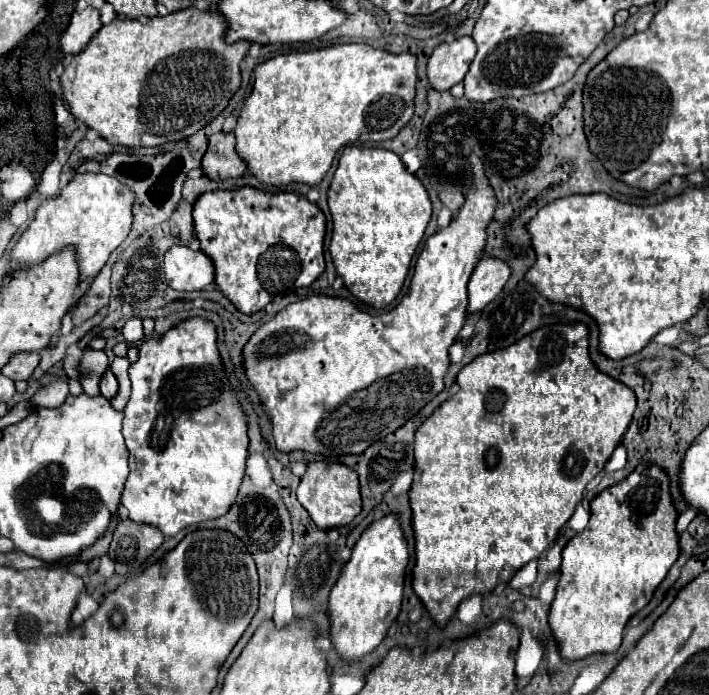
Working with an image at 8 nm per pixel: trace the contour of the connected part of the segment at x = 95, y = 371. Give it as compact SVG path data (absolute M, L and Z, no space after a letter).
M84 348L82 358L80 358L80 384L84 394L90 394L92 398L100 394L100 380L104 376L104 372L108 370L108 356L104 354L104 350L92 350L92 348Z

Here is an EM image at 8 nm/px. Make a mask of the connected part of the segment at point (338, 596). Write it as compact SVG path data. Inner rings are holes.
M388 514L372 522L362 532L360 540L352 548L350 560L330 592L330 636L334 648L344 660L360 660L384 640L388 628L400 612L408 562L408 542L396 514Z

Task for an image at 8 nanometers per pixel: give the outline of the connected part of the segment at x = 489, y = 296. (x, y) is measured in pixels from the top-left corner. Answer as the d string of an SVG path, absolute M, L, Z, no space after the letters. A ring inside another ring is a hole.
M482 256L468 282L468 312L478 312L492 302L508 282L510 274L512 270L508 270L504 260Z

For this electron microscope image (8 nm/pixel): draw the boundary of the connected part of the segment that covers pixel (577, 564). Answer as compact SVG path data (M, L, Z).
M652 464L636 466L626 480L606 488L590 502L588 528L576 534L562 552L560 582L550 608L550 626L562 658L580 660L594 652L618 650L626 622L652 600L654 590L680 556L676 520L678 510L670 494L670 476L666 470L660 470L660 466Z

